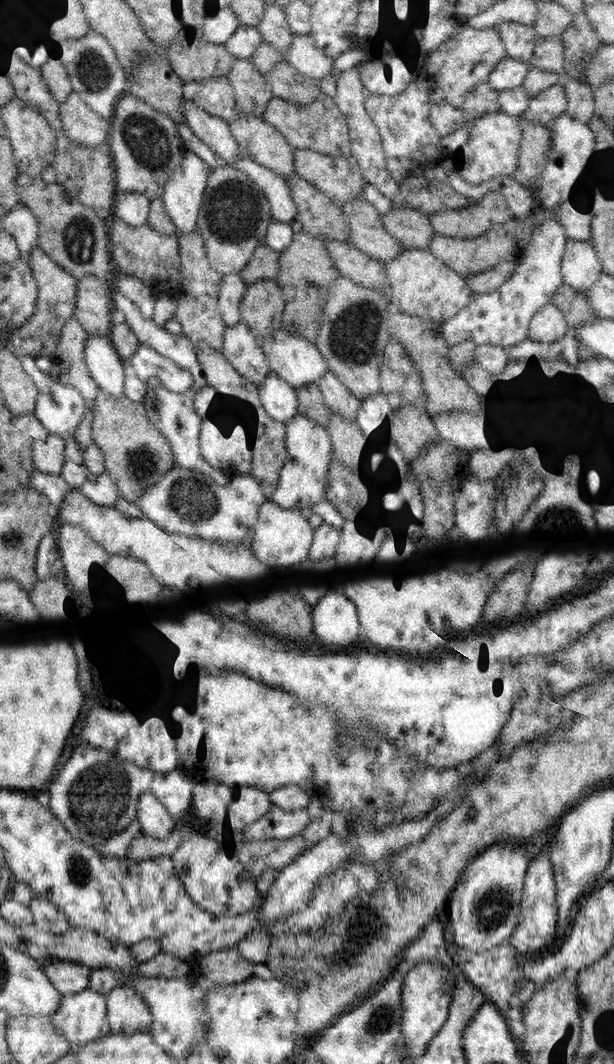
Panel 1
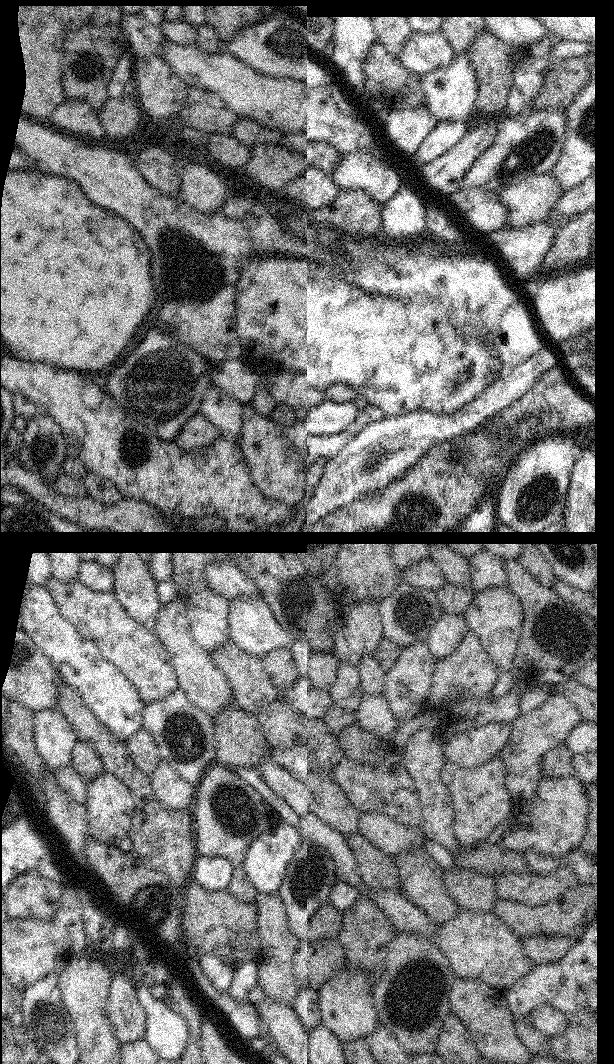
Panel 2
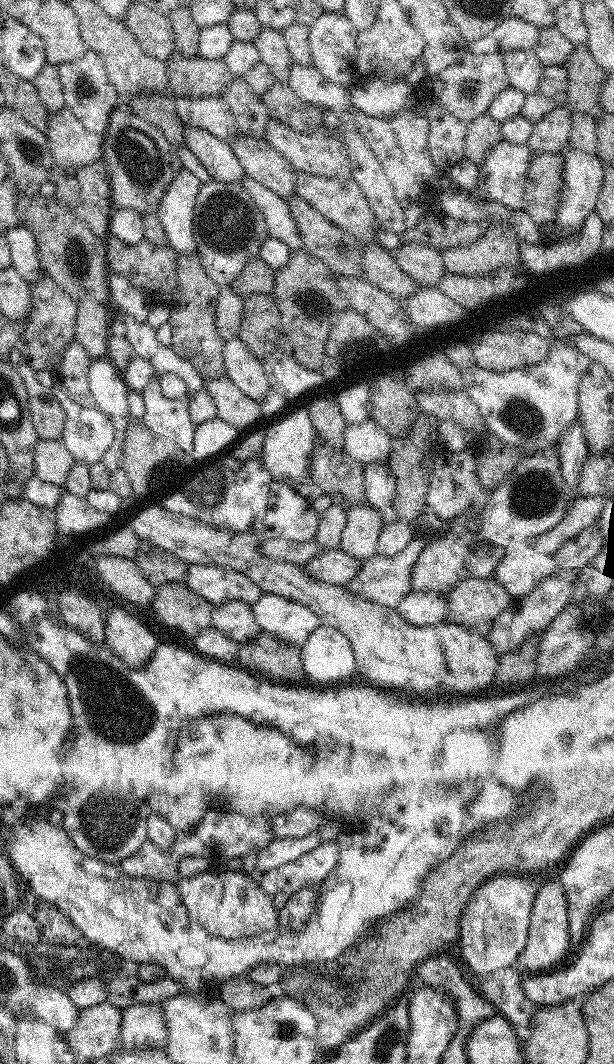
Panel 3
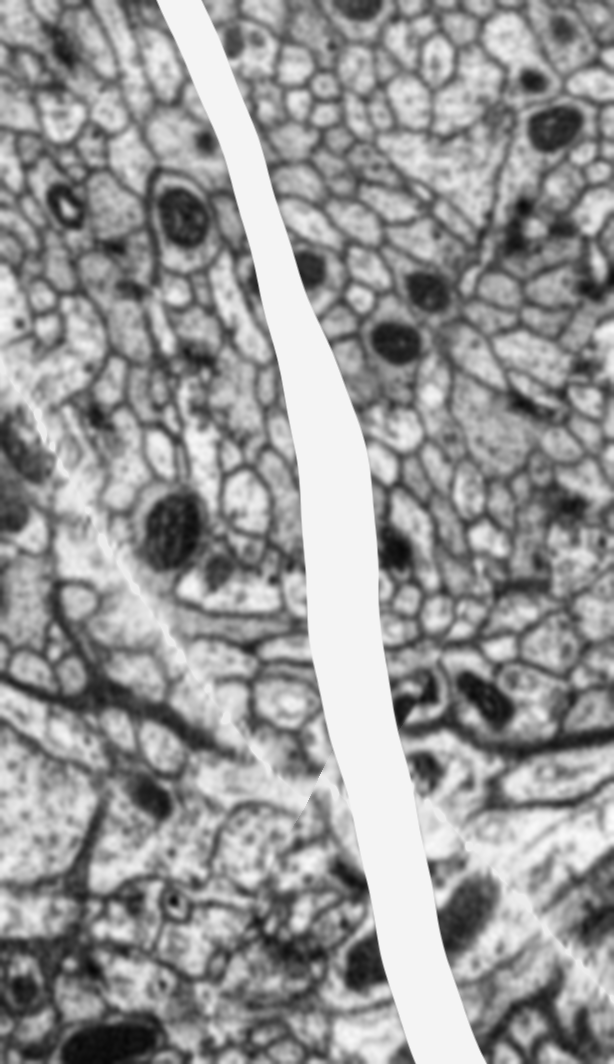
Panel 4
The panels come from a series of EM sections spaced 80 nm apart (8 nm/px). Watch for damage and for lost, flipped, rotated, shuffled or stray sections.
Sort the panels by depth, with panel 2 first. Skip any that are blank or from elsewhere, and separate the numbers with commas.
2, 1, 3, 4

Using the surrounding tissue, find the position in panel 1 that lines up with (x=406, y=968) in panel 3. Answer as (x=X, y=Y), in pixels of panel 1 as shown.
(x=391, y=954)

